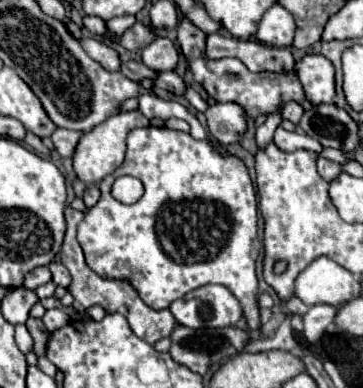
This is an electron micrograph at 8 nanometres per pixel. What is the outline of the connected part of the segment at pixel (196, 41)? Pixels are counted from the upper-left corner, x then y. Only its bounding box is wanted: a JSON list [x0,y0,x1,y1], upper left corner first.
[177,16,305,118]

